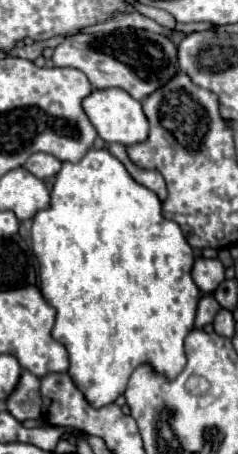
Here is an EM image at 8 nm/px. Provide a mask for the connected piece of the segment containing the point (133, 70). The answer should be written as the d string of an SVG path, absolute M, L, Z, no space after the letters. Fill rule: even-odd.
M117 29L111 33L71 35L55 47L53 63L55 67L75 67L83 71L93 89L119 87L139 101L165 85L179 67L177 49L171 39L143 29Z

